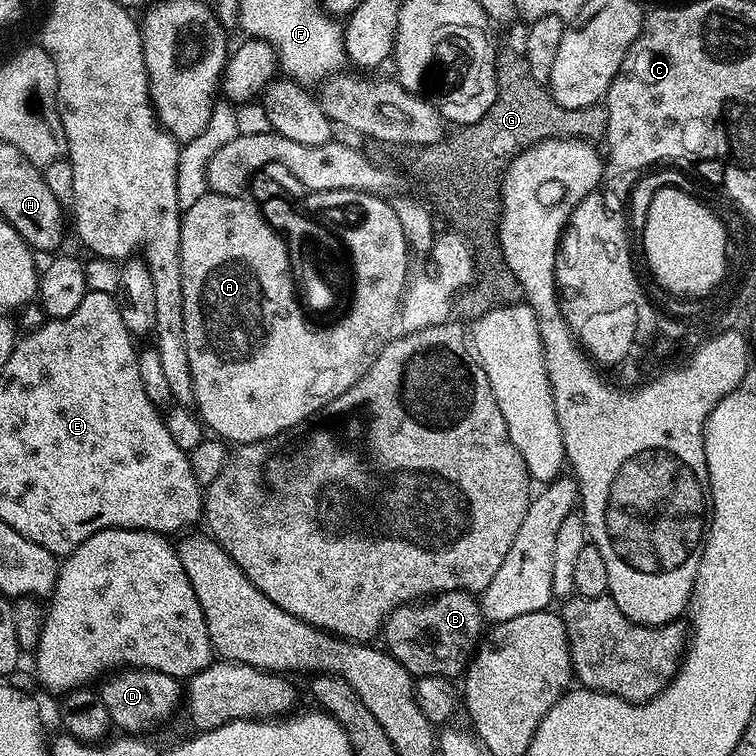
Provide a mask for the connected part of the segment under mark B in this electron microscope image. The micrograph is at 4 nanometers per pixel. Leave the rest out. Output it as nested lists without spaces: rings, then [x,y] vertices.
[[[441,592],[411,605],[401,605],[386,616],[382,644],[413,677],[436,676],[450,680],[467,669],[483,628],[480,605],[471,593]]]

